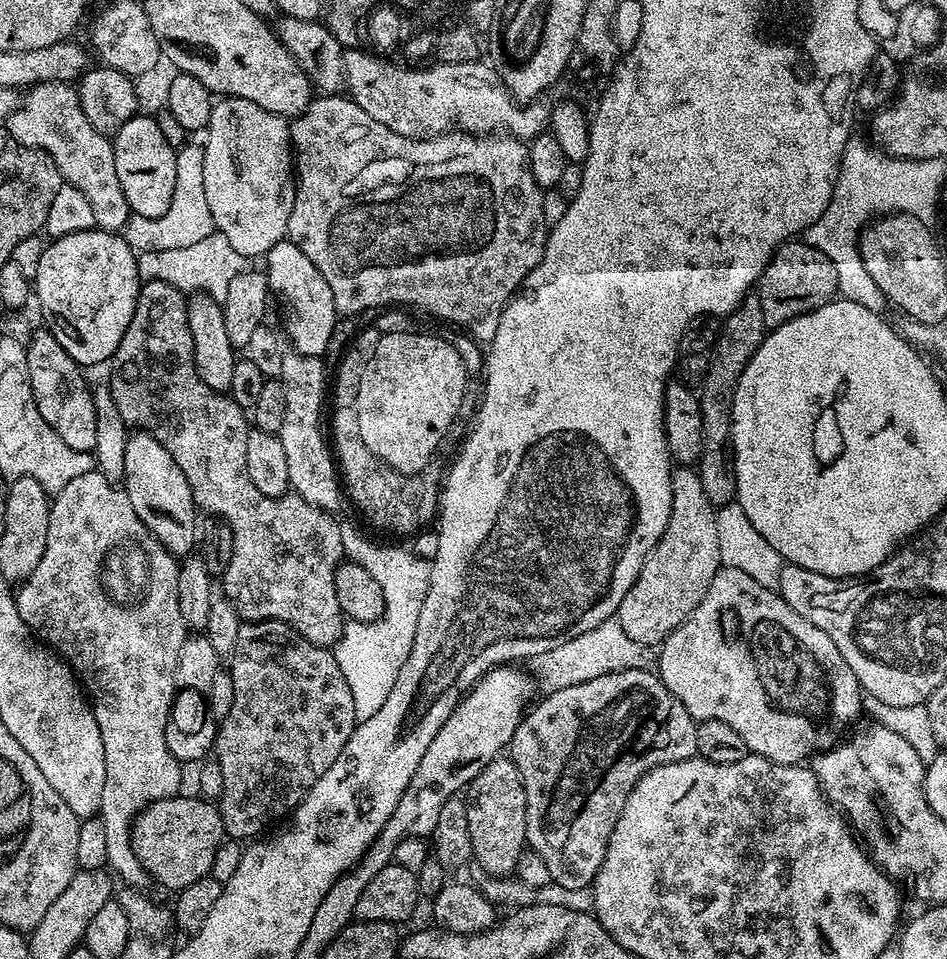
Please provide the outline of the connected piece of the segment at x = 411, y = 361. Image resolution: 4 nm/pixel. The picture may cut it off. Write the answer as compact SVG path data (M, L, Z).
M385 331L374 354L361 371L360 384L357 386L356 409L362 442L376 455L379 463L389 464L393 472L419 474L425 471L464 404L468 376L470 370L462 358L458 358L458 350L454 350L451 339L444 337L443 340L428 332Z

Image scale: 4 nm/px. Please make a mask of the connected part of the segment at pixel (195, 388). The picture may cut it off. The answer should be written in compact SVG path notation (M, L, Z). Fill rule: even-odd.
M145 280L141 283L140 293L134 306L134 314L130 318L130 326L126 326L126 334L122 334L122 342L112 356L110 367L112 367L112 377L106 380L106 387L112 391L114 403L118 405L124 423L128 425L129 429L148 432L162 446L166 446L166 454L170 454L170 458L174 458L174 462L178 462L178 470L182 470L182 474L186 474L186 482L190 482L190 490L197 509L201 513L208 512L204 514L209 517L224 520L230 526L234 534L234 554L230 554L230 566L226 566L222 577L223 595L234 606L234 610L238 610L241 621L277 620L298 630L298 634L302 634L302 638L306 638L311 644L317 644L323 648L336 645L340 641L340 635L346 623L346 618L338 606L338 594L334 594L336 567L345 559L340 524L338 520L335 520L337 517L331 512L324 512L318 506L306 502L306 498L295 494L282 496L262 494L262 490L258 490L254 486L254 482L250 482L250 474L246 470L246 438L250 431L249 417L246 415L245 409L240 408L228 394L216 392L210 386L206 386L206 382L202 382L194 362L194 342L190 338L190 326L188 325L188 301L181 289L174 287L170 282L161 280Z

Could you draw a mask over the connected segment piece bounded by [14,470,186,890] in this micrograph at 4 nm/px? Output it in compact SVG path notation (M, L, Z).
M93 470L82 474L82 478L74 478L74 482L70 482L70 486L55 493L50 504L50 530L46 538L46 554L42 554L42 562L38 562L38 566L34 566L34 574L30 574L14 592L18 614L22 614L22 622L26 622L26 626L31 632L67 661L72 671L76 673L79 683L92 705L92 713L98 722L98 730L102 734L102 754L106 758L106 782L102 786L102 802L98 816L104 821L106 828L107 867L117 877L120 875L125 880L123 882L125 885L137 890L143 889L144 883L149 883L150 877L142 866L142 862L138 862L132 849L130 839L132 821L147 804L153 804L155 800L164 800L181 791L180 768L182 768L182 764L181 761L174 758L174 754L170 752L170 746L166 746L166 722L170 718L172 699L176 697L178 691L176 686L178 650L182 650L182 642L186 635L186 625L178 608L179 568L177 557L168 552L166 546L162 546L162 542L158 542L158 538L154 538L154 534L142 522L142 518L138 518L138 514L134 514L134 506L130 506L130 498L123 487L119 483L105 478L99 470Z

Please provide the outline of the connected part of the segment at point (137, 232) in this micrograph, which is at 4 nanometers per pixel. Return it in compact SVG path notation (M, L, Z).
M185 143L177 151L176 165L178 178L174 182L174 198L170 198L170 210L158 218L142 218L129 215L123 229L124 240L132 251L139 254L150 250L178 250L178 246L190 246L193 242L202 242L214 231L216 223L206 203L206 182L202 182L202 162L204 149L199 143Z

